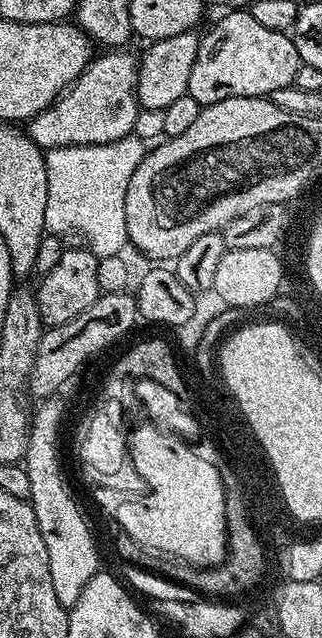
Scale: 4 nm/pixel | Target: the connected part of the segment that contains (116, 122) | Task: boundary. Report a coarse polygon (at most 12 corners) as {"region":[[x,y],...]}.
{"region":[[105,52],[27,133],[42,148],[117,142],[139,115],[136,57]]}

